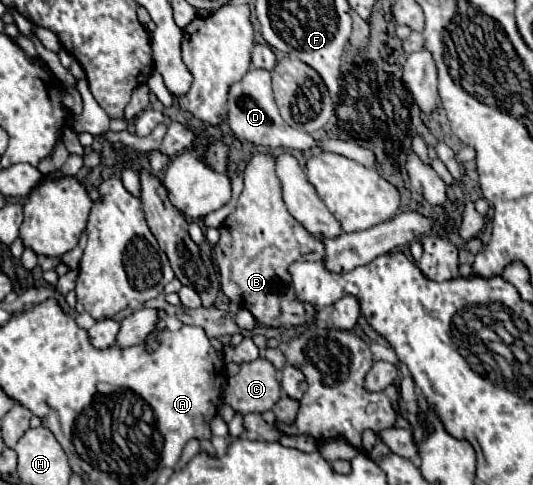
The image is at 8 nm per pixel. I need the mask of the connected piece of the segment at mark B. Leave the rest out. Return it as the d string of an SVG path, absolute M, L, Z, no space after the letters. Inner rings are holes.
M255 153L249 159L237 209L223 221L219 233L221 239L219 245L213 247L213 255L221 275L221 289L229 301L249 309L253 317L267 327L297 327L315 315L313 305L297 301L287 269L295 261L323 261L323 243L311 233L305 233L305 227L285 209L281 183L275 175L275 159L271 155Z

